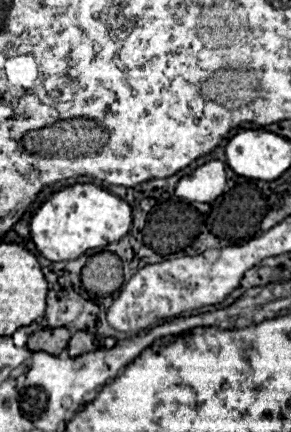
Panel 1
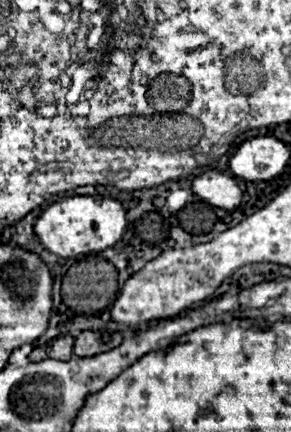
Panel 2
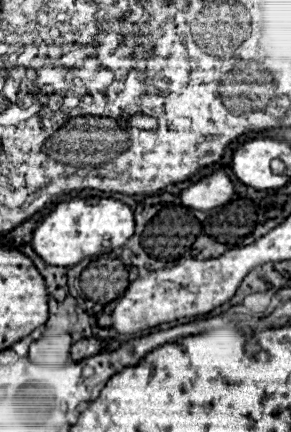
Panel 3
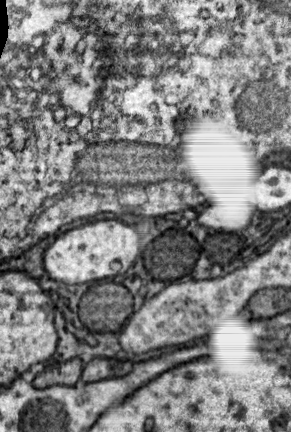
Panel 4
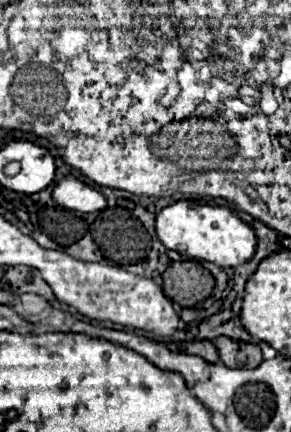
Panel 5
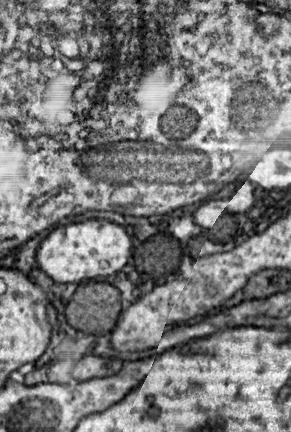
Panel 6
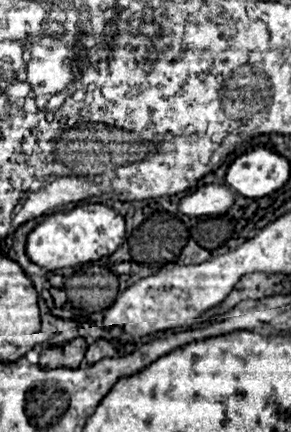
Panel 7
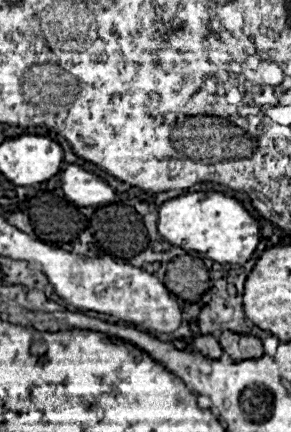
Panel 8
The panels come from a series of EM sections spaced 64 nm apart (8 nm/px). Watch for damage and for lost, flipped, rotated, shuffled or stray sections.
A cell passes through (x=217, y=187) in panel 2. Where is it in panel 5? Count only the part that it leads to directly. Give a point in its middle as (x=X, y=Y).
(x=76, y=196)

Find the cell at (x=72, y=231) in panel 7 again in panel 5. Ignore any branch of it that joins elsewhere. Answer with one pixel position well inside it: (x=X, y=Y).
(x=207, y=233)

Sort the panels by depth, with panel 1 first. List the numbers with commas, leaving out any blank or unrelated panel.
1, 8, 3, 5, 7, 4, 6, 2

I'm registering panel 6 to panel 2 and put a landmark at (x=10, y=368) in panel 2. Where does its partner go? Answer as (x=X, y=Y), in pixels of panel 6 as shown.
(x=9, y=392)

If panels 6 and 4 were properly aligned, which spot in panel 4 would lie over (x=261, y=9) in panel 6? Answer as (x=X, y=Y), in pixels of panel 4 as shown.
(x=269, y=11)

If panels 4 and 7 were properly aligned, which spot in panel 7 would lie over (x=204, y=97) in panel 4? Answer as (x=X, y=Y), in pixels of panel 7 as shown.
(x=191, y=84)

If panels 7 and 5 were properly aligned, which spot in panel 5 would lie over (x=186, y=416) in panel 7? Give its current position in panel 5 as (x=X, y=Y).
(x=114, y=417)

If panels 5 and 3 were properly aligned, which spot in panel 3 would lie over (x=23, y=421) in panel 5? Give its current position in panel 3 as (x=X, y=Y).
(x=267, y=421)

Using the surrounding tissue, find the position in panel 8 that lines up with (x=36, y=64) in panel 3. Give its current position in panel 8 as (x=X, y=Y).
(x=254, y=64)

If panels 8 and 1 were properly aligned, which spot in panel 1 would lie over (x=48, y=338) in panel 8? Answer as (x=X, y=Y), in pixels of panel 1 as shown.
(x=242, y=338)

